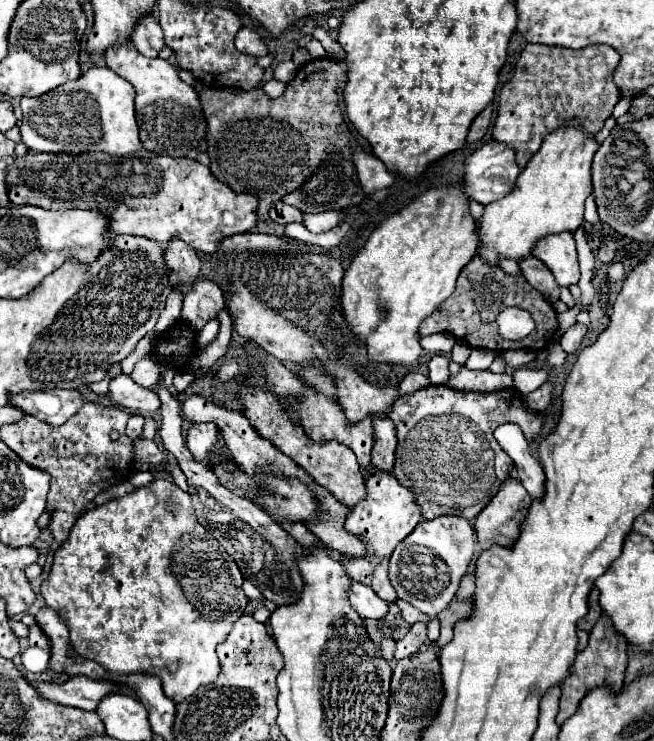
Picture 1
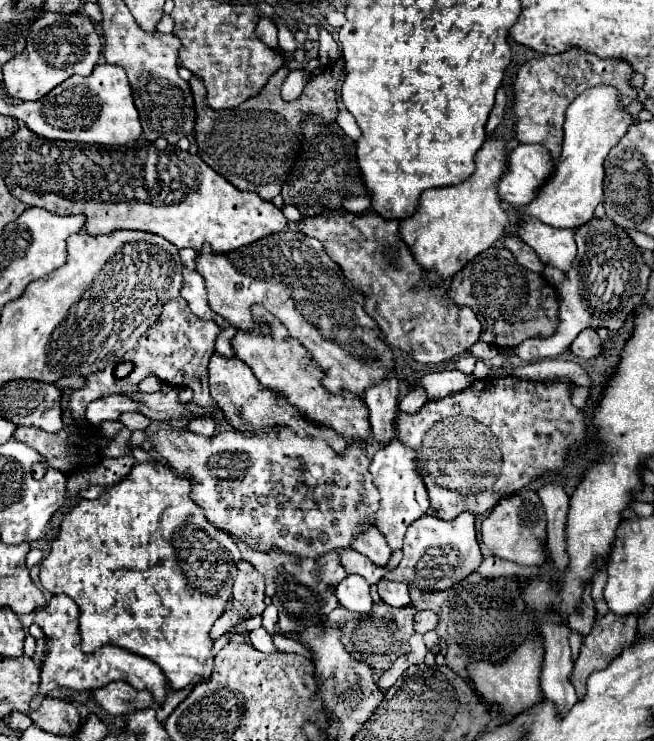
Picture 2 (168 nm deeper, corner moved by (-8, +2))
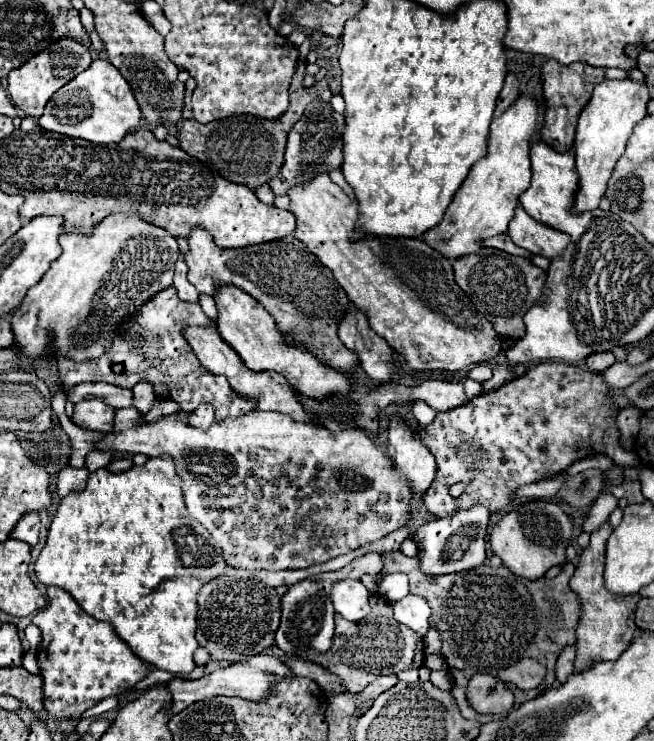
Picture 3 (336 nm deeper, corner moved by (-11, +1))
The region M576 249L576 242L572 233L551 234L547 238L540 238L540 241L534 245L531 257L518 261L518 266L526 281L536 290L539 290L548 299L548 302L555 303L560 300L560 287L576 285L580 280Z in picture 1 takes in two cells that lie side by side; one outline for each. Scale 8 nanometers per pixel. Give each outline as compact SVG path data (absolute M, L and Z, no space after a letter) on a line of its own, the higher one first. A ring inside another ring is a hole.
M560 232L540 238L534 245L531 256L543 262L558 286L569 287L578 284L581 276L576 249L572 233Z
M534 256L523 258L518 261L521 274L526 281L548 299L548 302L555 303L560 300L560 286L556 284L554 276L548 268Z

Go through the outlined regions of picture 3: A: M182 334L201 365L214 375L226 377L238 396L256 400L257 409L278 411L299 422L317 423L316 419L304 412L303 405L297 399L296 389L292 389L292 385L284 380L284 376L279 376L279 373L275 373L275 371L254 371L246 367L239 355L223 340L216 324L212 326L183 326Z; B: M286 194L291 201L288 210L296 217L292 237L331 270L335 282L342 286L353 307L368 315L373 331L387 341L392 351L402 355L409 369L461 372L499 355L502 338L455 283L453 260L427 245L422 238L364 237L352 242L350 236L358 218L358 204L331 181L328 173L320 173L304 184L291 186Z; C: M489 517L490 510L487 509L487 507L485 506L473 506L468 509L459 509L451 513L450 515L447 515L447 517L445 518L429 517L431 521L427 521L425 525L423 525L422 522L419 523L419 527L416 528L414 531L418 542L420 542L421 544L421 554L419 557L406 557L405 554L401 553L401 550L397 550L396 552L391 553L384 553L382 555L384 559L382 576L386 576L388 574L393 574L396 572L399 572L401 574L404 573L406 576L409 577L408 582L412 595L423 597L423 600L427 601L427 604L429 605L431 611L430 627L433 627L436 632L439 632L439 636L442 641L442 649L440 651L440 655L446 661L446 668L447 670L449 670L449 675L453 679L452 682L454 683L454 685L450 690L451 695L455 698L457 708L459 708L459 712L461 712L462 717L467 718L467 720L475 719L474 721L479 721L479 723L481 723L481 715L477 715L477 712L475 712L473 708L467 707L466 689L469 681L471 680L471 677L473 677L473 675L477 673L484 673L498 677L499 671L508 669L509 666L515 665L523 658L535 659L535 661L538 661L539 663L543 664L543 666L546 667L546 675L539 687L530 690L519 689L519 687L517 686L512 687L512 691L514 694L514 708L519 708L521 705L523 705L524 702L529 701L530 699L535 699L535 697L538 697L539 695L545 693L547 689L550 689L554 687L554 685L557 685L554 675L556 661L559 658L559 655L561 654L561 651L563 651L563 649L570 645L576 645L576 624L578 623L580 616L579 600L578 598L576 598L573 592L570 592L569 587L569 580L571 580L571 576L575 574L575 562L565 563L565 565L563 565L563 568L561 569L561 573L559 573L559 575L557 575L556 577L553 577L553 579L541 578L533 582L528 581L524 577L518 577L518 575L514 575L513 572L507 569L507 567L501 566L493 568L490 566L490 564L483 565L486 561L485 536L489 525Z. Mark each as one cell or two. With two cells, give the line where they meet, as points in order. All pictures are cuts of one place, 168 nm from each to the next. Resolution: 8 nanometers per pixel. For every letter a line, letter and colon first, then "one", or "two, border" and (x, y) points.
A: one
B: one
C: two, border (419, 557), (419, 567), (421, 570), (433, 576), (458, 572), (482, 565)

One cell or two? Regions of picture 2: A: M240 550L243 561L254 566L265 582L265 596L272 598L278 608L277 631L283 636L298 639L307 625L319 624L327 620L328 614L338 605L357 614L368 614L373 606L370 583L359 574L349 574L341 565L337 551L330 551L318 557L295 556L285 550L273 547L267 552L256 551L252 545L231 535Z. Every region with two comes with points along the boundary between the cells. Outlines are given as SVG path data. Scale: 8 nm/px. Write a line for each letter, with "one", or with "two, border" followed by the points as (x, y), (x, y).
A: two, border (346, 574), (335, 588), (336, 601), (339, 604)

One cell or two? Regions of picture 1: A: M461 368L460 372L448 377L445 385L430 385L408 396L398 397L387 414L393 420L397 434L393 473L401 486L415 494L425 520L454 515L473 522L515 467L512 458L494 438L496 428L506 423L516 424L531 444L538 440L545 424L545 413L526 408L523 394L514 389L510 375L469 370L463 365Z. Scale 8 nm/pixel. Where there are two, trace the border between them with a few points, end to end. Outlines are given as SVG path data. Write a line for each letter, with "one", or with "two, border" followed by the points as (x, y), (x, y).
A: two, border (445, 385), (454, 389), (476, 390), (480, 392), (513, 388)

